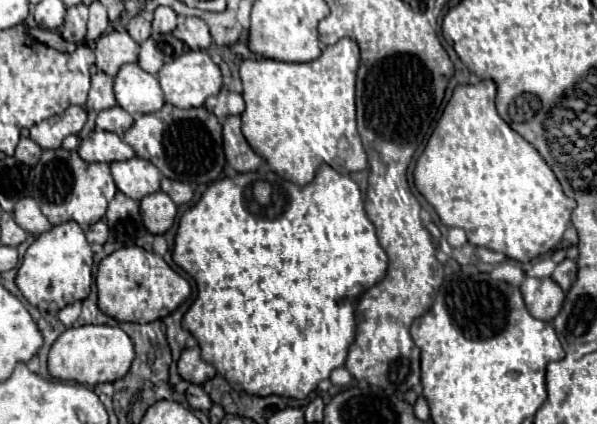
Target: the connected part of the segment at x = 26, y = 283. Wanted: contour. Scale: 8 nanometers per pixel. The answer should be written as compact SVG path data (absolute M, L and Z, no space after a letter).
M68 221L42 233L28 247L16 275L16 285L30 305L48 313L56 313L74 301L86 299L92 287L92 247L80 225Z

